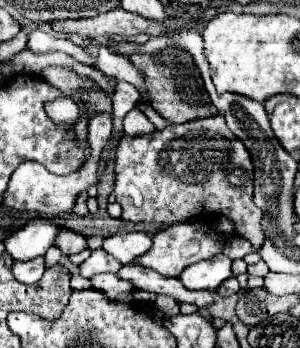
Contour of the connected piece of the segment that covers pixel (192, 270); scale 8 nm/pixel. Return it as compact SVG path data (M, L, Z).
M217 254L203 262L187 266L179 280L189 290L217 290L227 278L231 278L231 258L225 254Z

